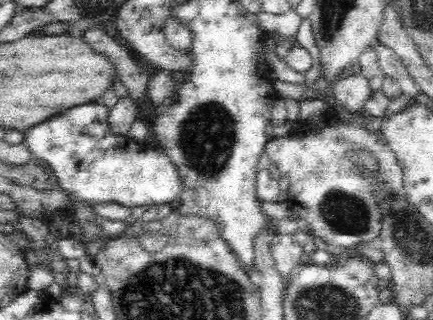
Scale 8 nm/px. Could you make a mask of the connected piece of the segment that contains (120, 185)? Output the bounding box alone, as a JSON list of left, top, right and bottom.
[24,101,183,207]

